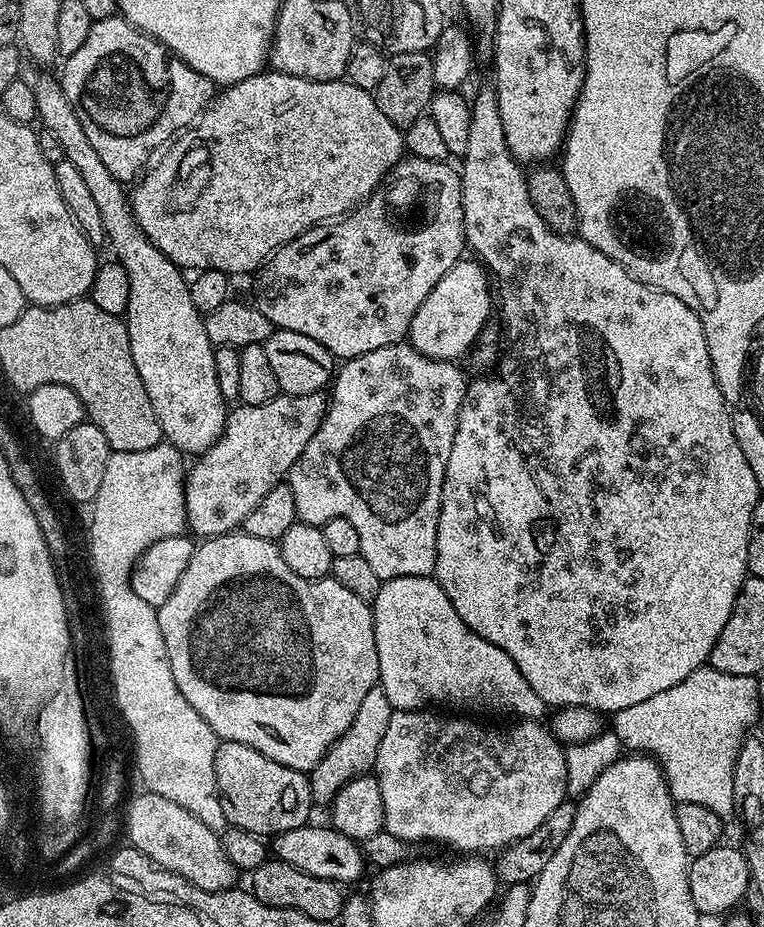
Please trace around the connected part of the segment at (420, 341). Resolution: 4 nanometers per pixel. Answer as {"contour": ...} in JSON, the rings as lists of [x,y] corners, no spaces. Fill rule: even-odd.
{"contour":[[[461,258],[457,264],[450,266],[450,270],[446,270],[446,274],[442,274],[438,286],[434,286],[434,290],[430,290],[430,294],[426,294],[426,302],[422,302],[422,306],[418,306],[418,310],[414,314],[414,322],[410,322],[410,330],[406,337],[407,343],[419,350],[426,358],[453,362],[463,361],[463,356],[475,346],[476,339],[479,338],[480,331],[483,330],[484,323],[488,320],[488,315],[494,312],[494,292],[493,289],[492,292],[488,289],[489,273],[483,263],[474,258],[468,259]]]}

